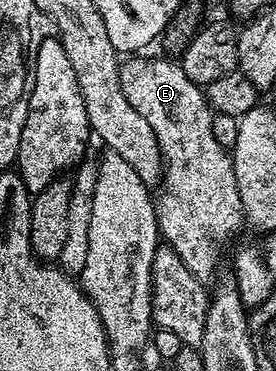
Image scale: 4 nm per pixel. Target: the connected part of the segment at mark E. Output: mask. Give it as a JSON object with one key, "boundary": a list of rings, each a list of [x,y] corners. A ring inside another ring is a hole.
{"boundary":[[[134,61],[131,65],[123,64],[118,70],[118,78],[120,79],[120,87],[124,91],[124,99],[128,99],[128,103],[132,103],[132,107],[136,107],[136,111],[140,111],[140,115],[144,115],[144,119],[148,119],[148,127],[152,127],[152,131],[158,140],[158,146],[162,152],[162,160],[164,162],[164,186],[166,185],[166,193],[157,194],[156,206],[158,215],[158,232],[161,240],[165,242],[169,248],[176,251],[176,255],[180,255],[180,259],[188,271],[192,271],[192,275],[196,275],[198,280],[206,283],[209,277],[213,275],[214,268],[218,265],[218,245],[222,245],[225,241],[230,241],[238,232],[244,228],[244,216],[241,205],[240,195],[238,194],[236,175],[234,174],[234,158],[224,147],[220,147],[220,143],[216,143],[216,135],[212,133],[212,119],[214,113],[211,110],[210,103],[206,99],[203,86],[192,83],[192,79],[188,79],[188,75],[184,75],[181,64],[170,61]]]}

